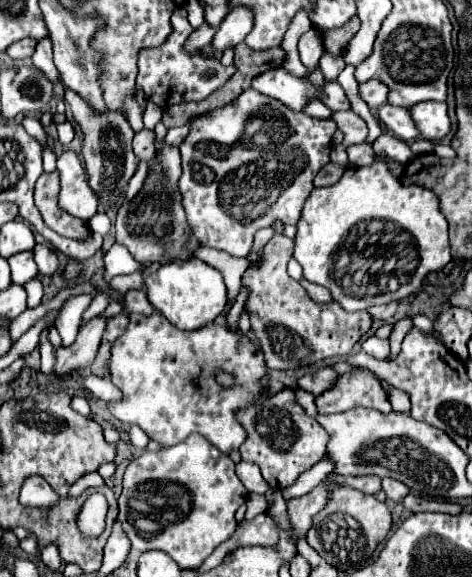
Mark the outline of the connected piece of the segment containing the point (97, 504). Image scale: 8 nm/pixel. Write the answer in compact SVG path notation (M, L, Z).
M91 494L79 512L79 530L85 536L99 536L105 528L107 500L101 494Z

